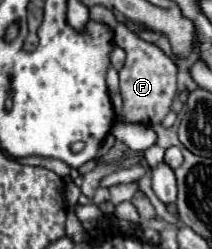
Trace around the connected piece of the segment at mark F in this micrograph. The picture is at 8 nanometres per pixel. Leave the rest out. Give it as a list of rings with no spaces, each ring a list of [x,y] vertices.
[[[118,24],[114,32],[114,40],[118,46],[126,50],[126,62],[120,74],[120,94],[122,94],[122,116],[128,122],[152,126],[162,122],[170,112],[172,100],[176,96],[176,64],[154,44],[140,40],[134,32],[130,32],[124,24]]]

